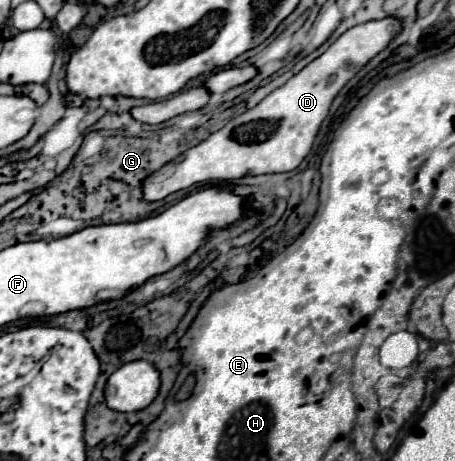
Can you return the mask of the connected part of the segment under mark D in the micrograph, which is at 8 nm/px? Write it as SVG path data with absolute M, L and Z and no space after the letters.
M394 16L358 24L346 30L322 56L310 62L302 72L292 76L284 86L268 94L252 110L232 118L224 128L210 134L204 142L168 162L144 182L144 198L154 202L168 194L190 188L208 180L238 180L244 176L290 172L312 150L320 124L328 116L332 100L392 38L402 30L402 22Z

